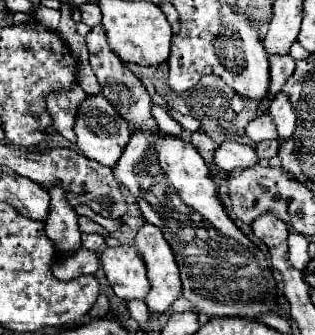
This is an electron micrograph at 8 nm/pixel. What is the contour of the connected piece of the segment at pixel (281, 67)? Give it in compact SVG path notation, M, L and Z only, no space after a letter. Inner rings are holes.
M291 54L287 56L269 56L271 62L271 86L269 86L269 100L265 100L259 108L259 112L267 110L271 96L275 96L277 92L281 92L281 86L285 84L285 80L293 74L295 70L295 60L291 58Z

